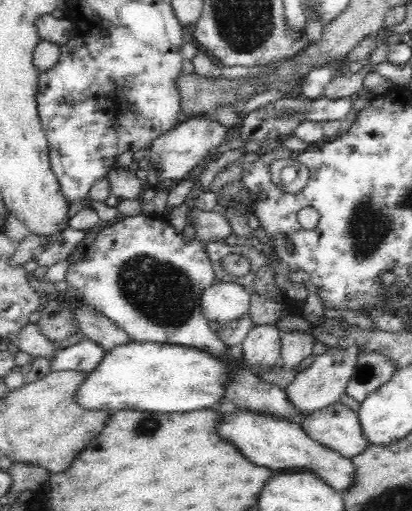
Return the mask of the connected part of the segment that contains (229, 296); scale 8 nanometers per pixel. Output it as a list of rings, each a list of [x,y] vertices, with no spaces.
[[[233,280],[213,284],[201,296],[201,309],[207,321],[220,325],[237,322],[247,315],[250,308],[251,292]]]

